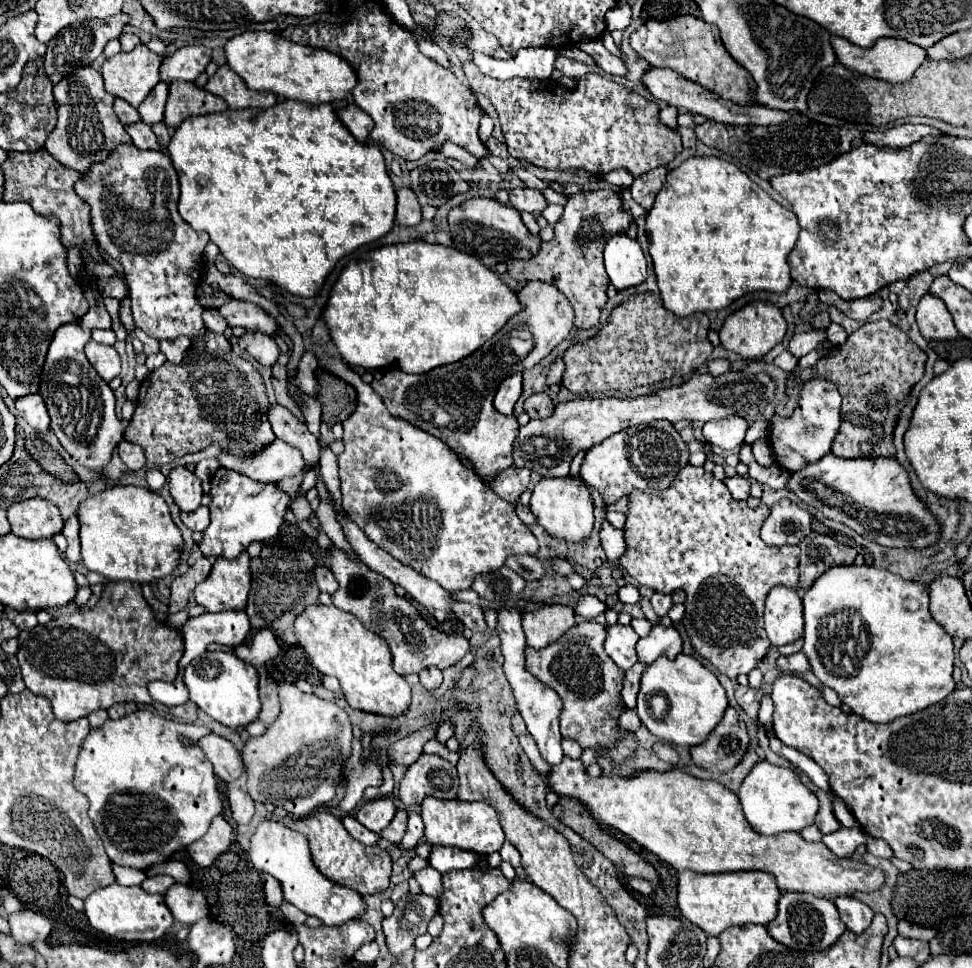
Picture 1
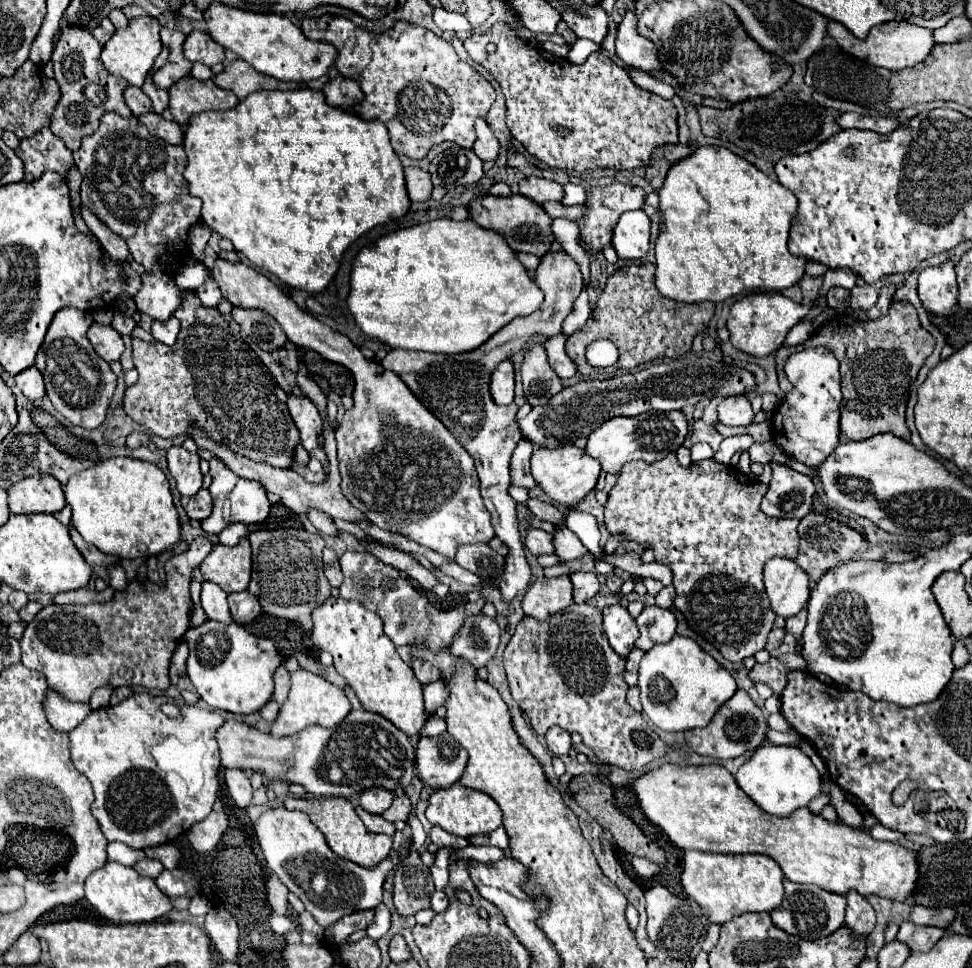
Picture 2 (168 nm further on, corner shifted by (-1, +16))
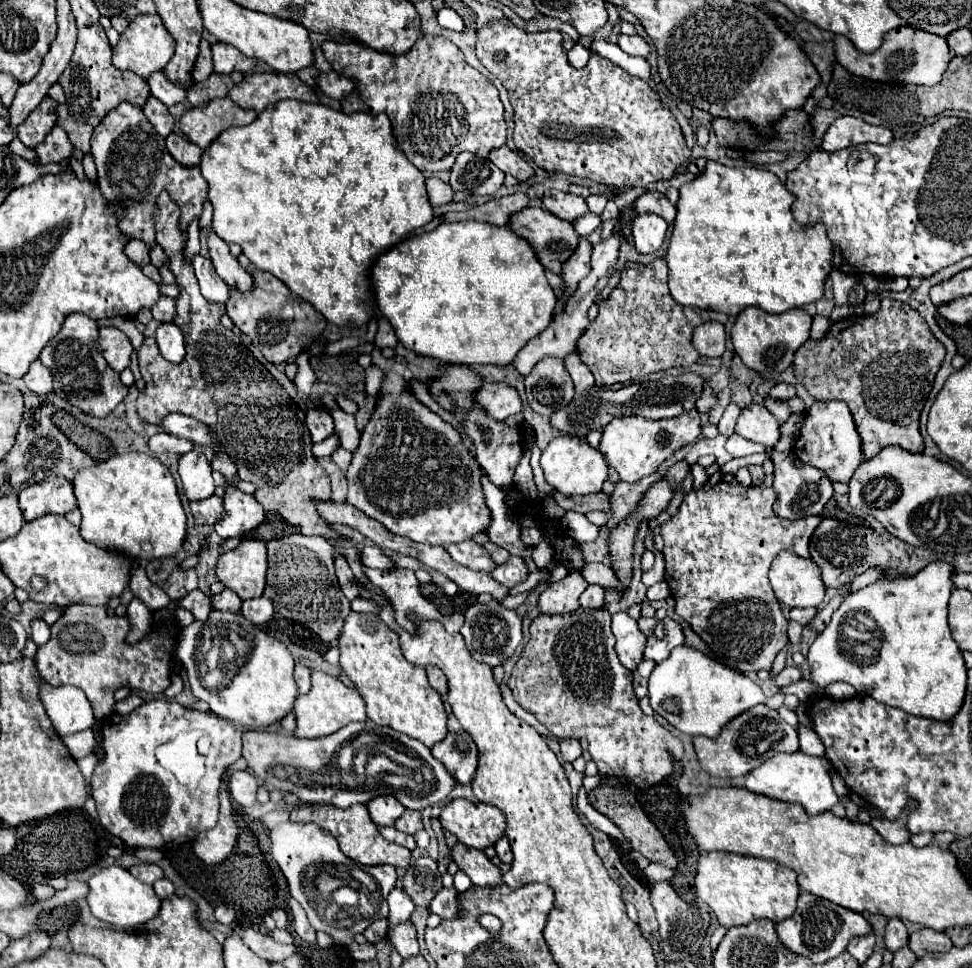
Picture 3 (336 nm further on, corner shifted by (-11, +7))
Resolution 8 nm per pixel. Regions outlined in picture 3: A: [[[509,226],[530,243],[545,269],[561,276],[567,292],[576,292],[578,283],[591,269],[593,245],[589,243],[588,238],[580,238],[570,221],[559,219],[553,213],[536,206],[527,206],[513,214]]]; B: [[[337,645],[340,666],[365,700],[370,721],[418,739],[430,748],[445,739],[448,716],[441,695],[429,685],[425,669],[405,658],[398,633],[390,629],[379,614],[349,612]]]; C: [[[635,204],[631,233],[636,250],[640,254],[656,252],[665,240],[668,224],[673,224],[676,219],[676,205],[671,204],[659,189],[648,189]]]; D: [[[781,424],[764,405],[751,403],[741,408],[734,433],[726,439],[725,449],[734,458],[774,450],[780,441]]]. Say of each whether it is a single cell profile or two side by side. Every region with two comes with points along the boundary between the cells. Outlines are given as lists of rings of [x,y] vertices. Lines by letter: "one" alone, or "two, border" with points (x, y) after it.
A: two, border (580, 238), (572, 254), (563, 264), (561, 274)
B: one
C: two, border (633, 218), (638, 213), (651, 211), (661, 216), (668, 223)
D: two, border (734, 433), (736, 432), (748, 440), (758, 442), (767, 451)

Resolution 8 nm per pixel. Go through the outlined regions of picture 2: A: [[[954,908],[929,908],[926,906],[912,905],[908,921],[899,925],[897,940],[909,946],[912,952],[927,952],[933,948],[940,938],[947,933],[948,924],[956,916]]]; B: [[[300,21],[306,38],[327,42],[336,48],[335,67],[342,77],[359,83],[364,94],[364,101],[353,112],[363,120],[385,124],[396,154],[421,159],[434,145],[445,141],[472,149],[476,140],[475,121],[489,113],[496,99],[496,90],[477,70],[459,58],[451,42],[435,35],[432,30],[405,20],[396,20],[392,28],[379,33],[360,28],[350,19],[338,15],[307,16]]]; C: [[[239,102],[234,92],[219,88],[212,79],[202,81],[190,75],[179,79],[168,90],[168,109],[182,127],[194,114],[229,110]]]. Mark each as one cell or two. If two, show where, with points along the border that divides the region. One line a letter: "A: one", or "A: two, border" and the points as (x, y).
A: two, border (908, 921), (924, 925), (934, 925), (945, 929)
B: one
C: one

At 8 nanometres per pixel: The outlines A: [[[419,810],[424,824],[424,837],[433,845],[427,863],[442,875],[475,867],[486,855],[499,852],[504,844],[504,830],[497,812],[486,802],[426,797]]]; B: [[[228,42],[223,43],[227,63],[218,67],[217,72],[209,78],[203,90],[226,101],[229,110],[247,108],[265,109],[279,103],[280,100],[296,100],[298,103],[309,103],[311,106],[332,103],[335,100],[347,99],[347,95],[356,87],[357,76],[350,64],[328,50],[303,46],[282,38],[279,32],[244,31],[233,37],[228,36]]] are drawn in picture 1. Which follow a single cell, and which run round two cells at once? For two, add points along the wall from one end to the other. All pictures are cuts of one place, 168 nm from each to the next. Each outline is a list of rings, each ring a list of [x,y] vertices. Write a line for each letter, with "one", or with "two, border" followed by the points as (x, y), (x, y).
A: two, border (433, 846), (455, 846), (477, 851), (485, 856)
B: two, border (227, 63), (251, 89), (273, 92), (280, 99)

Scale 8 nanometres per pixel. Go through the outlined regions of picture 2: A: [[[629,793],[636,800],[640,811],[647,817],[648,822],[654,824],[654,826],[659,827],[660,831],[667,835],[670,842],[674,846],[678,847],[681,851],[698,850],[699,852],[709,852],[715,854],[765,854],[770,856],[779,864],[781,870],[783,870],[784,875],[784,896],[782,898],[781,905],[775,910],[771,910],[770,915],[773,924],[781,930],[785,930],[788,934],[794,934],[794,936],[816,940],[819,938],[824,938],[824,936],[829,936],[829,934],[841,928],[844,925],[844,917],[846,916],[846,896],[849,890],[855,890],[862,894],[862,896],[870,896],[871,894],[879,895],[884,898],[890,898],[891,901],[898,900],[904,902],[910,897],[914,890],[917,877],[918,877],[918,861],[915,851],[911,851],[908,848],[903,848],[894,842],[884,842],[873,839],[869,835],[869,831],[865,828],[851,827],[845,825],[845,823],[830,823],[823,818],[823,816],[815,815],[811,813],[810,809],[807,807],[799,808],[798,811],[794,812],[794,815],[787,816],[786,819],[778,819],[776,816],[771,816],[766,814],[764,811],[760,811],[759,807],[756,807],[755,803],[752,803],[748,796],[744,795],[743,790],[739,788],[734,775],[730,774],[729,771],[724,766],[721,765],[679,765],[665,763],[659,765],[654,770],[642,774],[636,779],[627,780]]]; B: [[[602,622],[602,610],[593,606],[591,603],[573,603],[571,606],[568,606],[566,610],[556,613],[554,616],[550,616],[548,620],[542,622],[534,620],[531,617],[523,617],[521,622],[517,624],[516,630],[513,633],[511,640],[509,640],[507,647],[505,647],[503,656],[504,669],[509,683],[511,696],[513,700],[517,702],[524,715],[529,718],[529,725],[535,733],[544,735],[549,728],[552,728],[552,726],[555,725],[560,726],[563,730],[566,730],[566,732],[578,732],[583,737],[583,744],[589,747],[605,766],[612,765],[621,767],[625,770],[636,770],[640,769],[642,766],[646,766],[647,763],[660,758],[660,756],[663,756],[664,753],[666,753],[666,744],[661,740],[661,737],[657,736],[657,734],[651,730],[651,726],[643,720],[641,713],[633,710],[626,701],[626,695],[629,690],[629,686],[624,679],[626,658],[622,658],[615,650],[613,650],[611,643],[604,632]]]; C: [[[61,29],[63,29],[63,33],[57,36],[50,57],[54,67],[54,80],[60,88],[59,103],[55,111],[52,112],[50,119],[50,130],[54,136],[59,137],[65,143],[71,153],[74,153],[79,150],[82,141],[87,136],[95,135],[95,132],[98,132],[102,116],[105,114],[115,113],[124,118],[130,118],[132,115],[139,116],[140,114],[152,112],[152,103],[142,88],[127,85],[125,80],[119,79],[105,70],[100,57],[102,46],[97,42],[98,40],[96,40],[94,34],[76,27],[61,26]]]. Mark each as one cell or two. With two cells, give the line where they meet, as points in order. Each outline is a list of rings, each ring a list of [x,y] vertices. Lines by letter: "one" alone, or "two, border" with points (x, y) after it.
A: two, border (784, 879), (802, 883), (813, 883), (823, 889), (844, 895)
B: one
C: two, border (127, 85), (122, 91), (123, 99), (132, 114)

